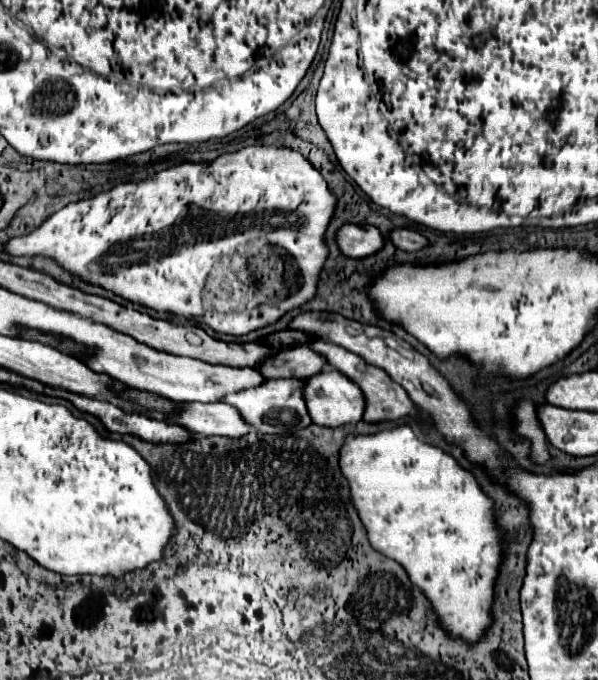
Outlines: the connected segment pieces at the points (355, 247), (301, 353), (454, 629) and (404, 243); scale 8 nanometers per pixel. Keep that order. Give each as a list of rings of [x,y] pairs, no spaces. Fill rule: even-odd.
[[[344,224],[338,230],[338,246],[348,258],[366,258],[382,250],[384,236],[376,226]]]
[[[298,346],[270,356],[260,366],[260,372],[266,378],[310,378],[322,372],[326,366],[328,362],[322,358],[322,354],[310,350],[310,346]]]
[[[398,426],[398,428],[384,430],[384,432],[374,434],[374,436],[360,436],[360,438],[358,438],[358,436],[356,436],[356,438],[348,436],[348,438],[346,438],[346,444],[344,444],[342,452],[340,452],[340,468],[342,468],[342,474],[344,474],[344,476],[348,478],[348,482],[350,482],[352,502],[354,502],[354,506],[358,508],[360,518],[362,518],[366,530],[368,530],[370,544],[372,544],[376,550],[380,550],[382,554],[394,558],[396,562],[400,562],[400,564],[406,568],[406,572],[408,572],[410,580],[414,582],[414,586],[418,586],[418,588],[424,590],[424,594],[430,598],[430,604],[434,602],[432,608],[436,610],[436,614],[438,614],[438,618],[440,618],[440,626],[442,626],[444,630],[448,630],[452,638],[464,638],[464,640],[468,640],[468,642],[476,642],[478,638],[482,638],[484,630],[486,630],[486,628],[490,626],[490,622],[492,622],[492,618],[490,618],[490,606],[492,606],[492,604],[490,604],[490,602],[492,602],[494,578],[498,576],[498,564],[500,564],[500,560],[502,560],[502,552],[500,552],[500,538],[502,538],[502,534],[500,534],[500,530],[498,530],[498,526],[496,526],[496,522],[494,522],[492,500],[480,490],[476,478],[474,478],[468,470],[460,468],[458,462],[456,462],[452,456],[444,454],[440,448],[436,448],[436,446],[432,446],[432,444],[426,444],[426,442],[421,441],[410,426]]]
[[[406,228],[394,230],[390,234],[390,240],[394,242],[394,246],[398,246],[400,250],[406,250],[406,252],[418,252],[424,246],[428,246],[428,238],[426,236],[422,236],[416,230],[406,230]]]

